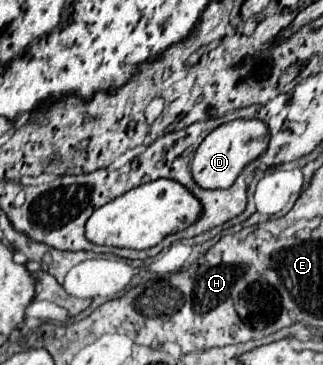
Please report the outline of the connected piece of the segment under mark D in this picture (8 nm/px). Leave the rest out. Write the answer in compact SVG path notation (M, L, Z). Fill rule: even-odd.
M230 120L220 124L216 130L212 130L204 142L198 146L194 158L192 158L192 176L200 188L216 190L216 188L230 188L238 174L256 158L260 158L270 144L270 130L262 120Z

